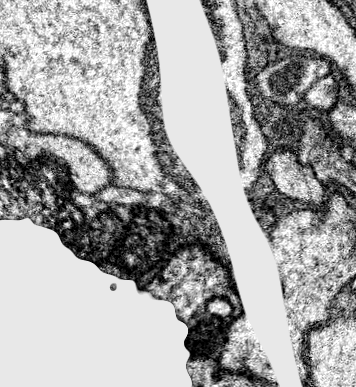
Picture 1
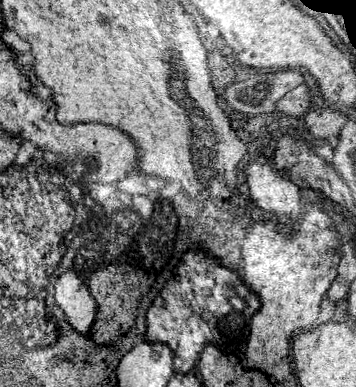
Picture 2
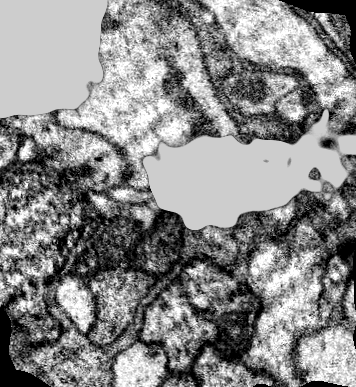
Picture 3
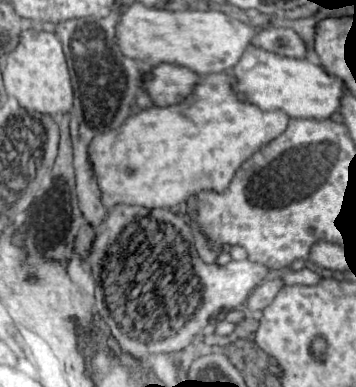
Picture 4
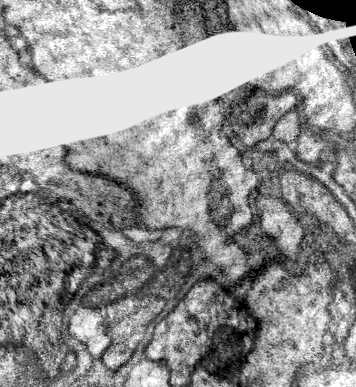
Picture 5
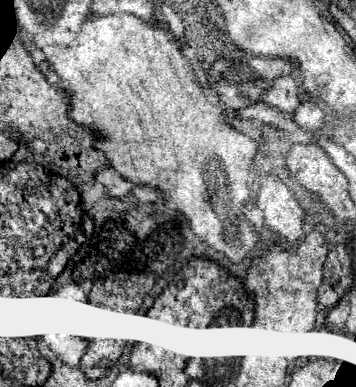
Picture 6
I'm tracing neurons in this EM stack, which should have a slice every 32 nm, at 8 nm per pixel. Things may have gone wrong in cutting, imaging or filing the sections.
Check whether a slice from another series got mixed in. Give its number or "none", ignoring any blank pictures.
4

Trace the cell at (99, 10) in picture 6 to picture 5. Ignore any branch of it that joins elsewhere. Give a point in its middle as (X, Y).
(114, 1)

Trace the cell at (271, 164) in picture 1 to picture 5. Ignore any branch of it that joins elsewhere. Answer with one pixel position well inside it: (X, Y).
(277, 222)

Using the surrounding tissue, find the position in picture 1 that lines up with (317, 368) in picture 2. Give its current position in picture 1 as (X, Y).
(328, 370)

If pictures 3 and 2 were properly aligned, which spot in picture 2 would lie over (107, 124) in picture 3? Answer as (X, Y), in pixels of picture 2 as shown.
(110, 114)

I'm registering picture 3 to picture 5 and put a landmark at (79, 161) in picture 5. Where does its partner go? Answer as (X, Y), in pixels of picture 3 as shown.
(67, 118)

